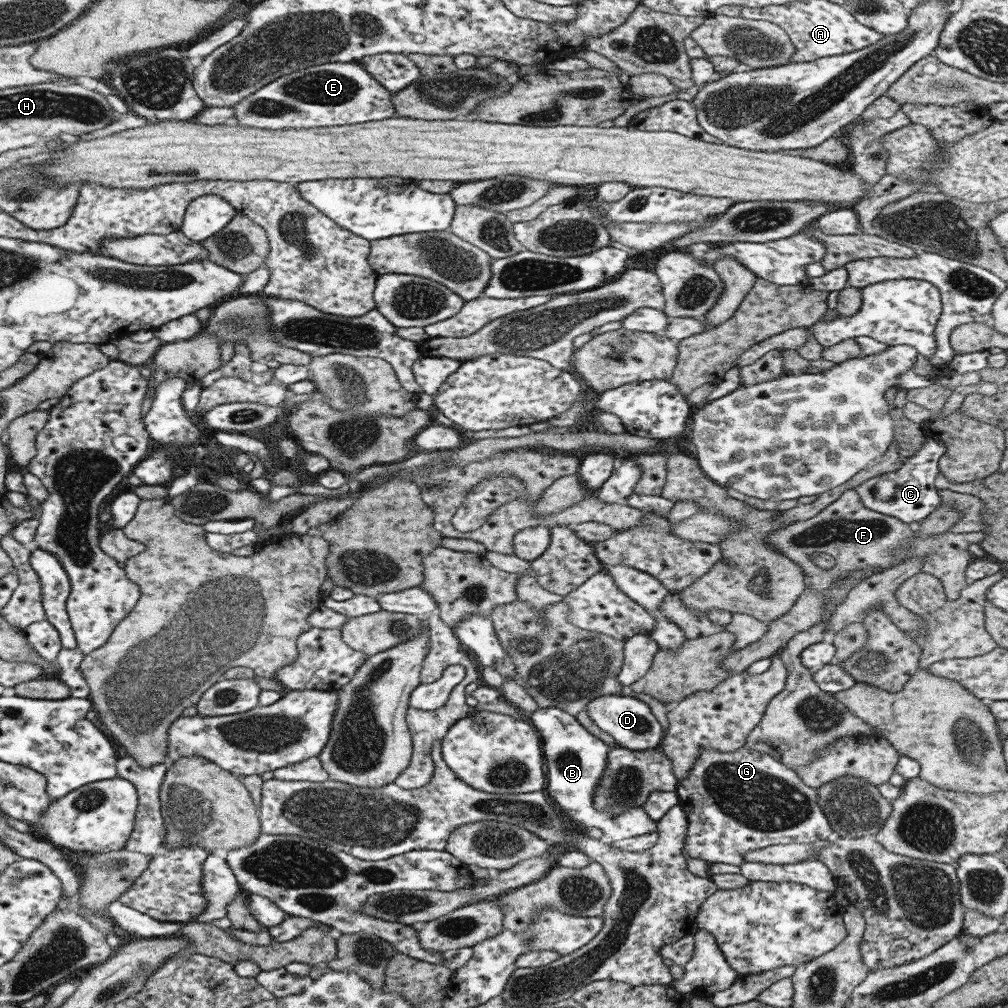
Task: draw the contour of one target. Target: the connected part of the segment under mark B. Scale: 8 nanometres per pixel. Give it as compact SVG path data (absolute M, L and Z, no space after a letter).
M539 707L529 716L529 721L542 736L542 750L547 771L547 785L544 790L554 804L560 808L562 815L566 816L567 820L571 820L572 824L584 830L588 828L600 829L604 840L610 843L657 831L657 822L648 817L644 811L644 805L618 816L596 811L593 792L606 768L610 746L597 736L590 734L574 715L559 708Z

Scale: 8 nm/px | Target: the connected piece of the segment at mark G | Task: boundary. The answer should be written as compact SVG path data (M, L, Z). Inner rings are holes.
M740 747L734 752L720 752L714 749L703 748L699 752L699 757L693 762L692 768L689 768L689 775L685 779L678 781L675 791L679 798L679 806L684 810L684 813L686 813L686 819L688 820L684 854L686 857L690 856L690 858L694 857L705 860L709 865L722 863L740 867L745 861L743 854L753 850L782 844L814 844L835 836L830 827L830 822L826 819L824 813L822 813L820 805L818 805L817 789L810 788L810 786L804 784L794 769L788 768L776 757L770 756L765 752L757 751L756 749Z

